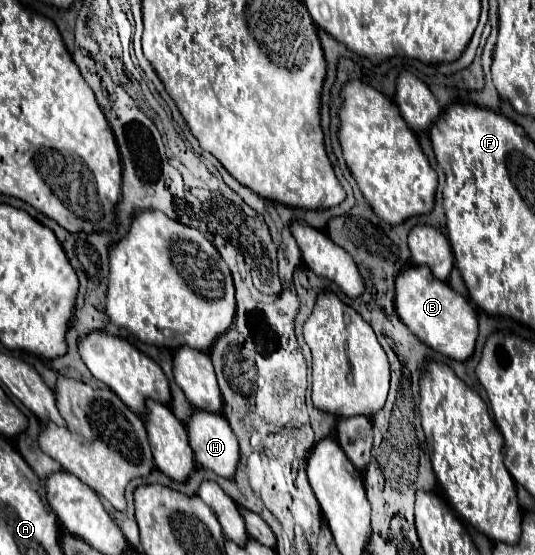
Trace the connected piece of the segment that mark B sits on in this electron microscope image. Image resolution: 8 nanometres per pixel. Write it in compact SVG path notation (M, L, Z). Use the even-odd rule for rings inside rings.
M427 265L407 267L395 281L395 309L401 321L415 333L427 347L433 351L455 359L465 361L473 355L477 341L477 311L457 291L453 291L445 281L439 281L431 275Z

